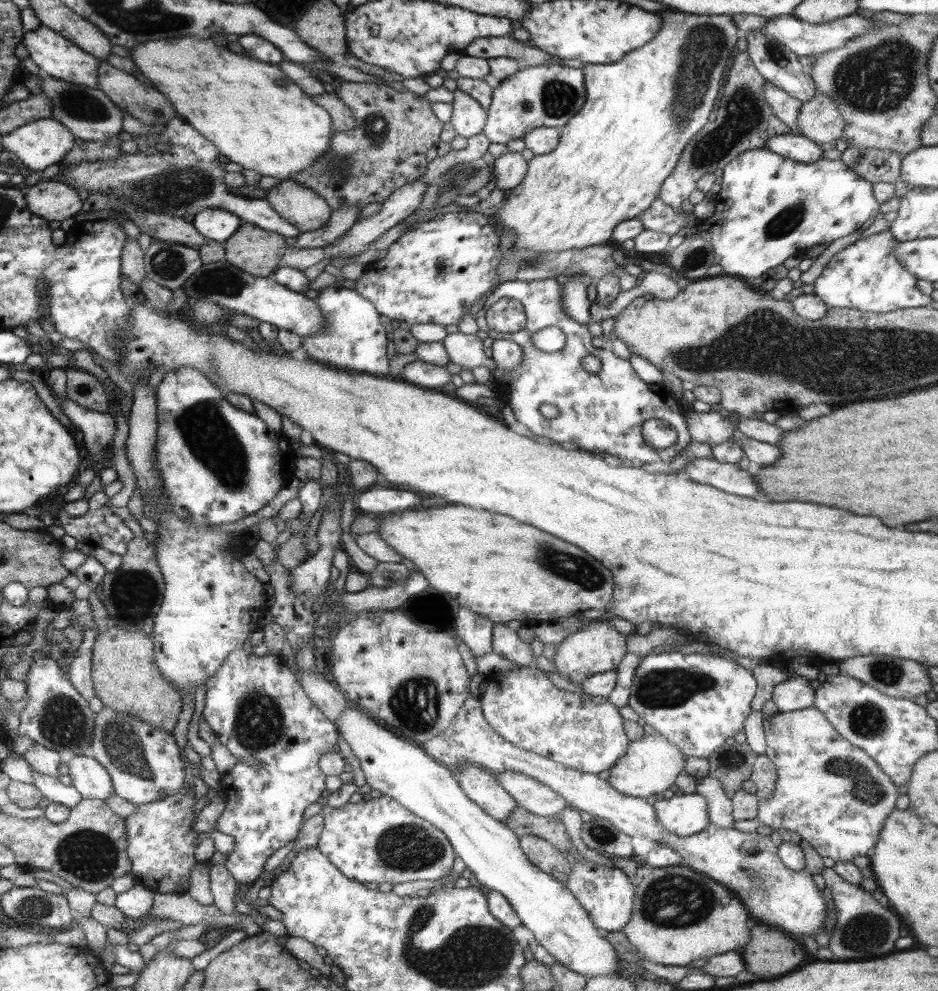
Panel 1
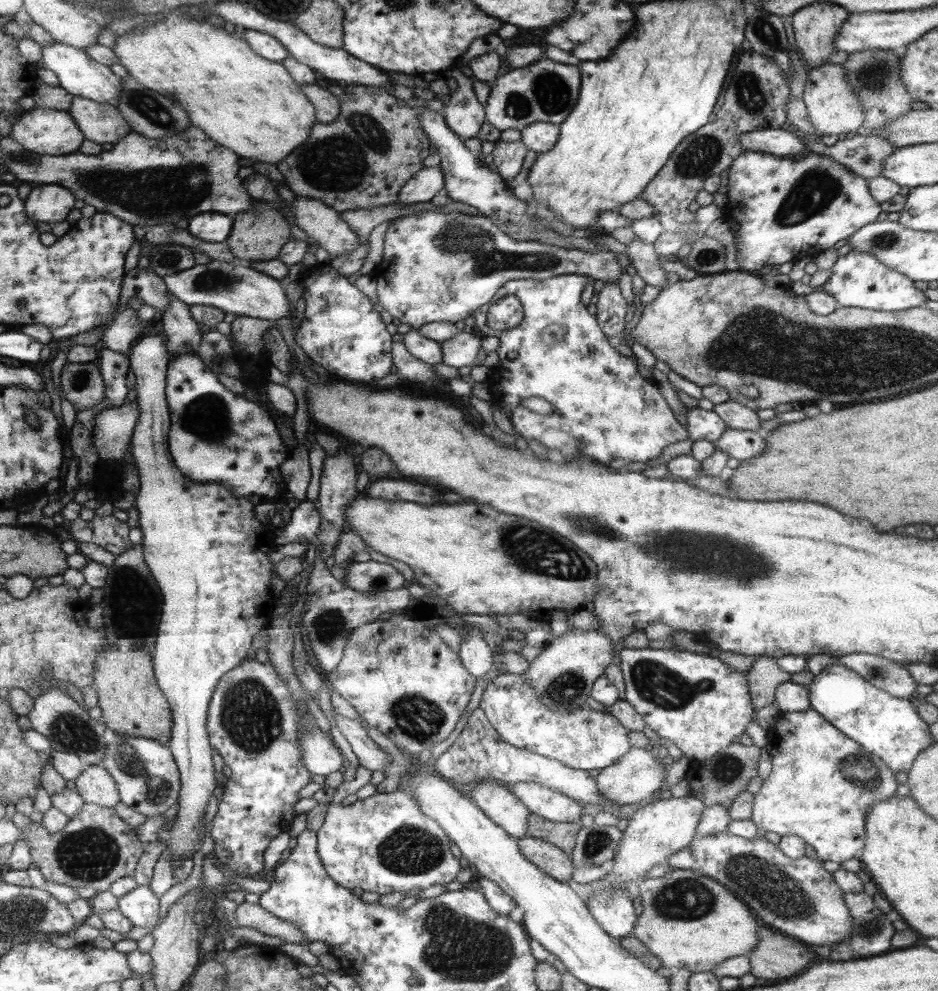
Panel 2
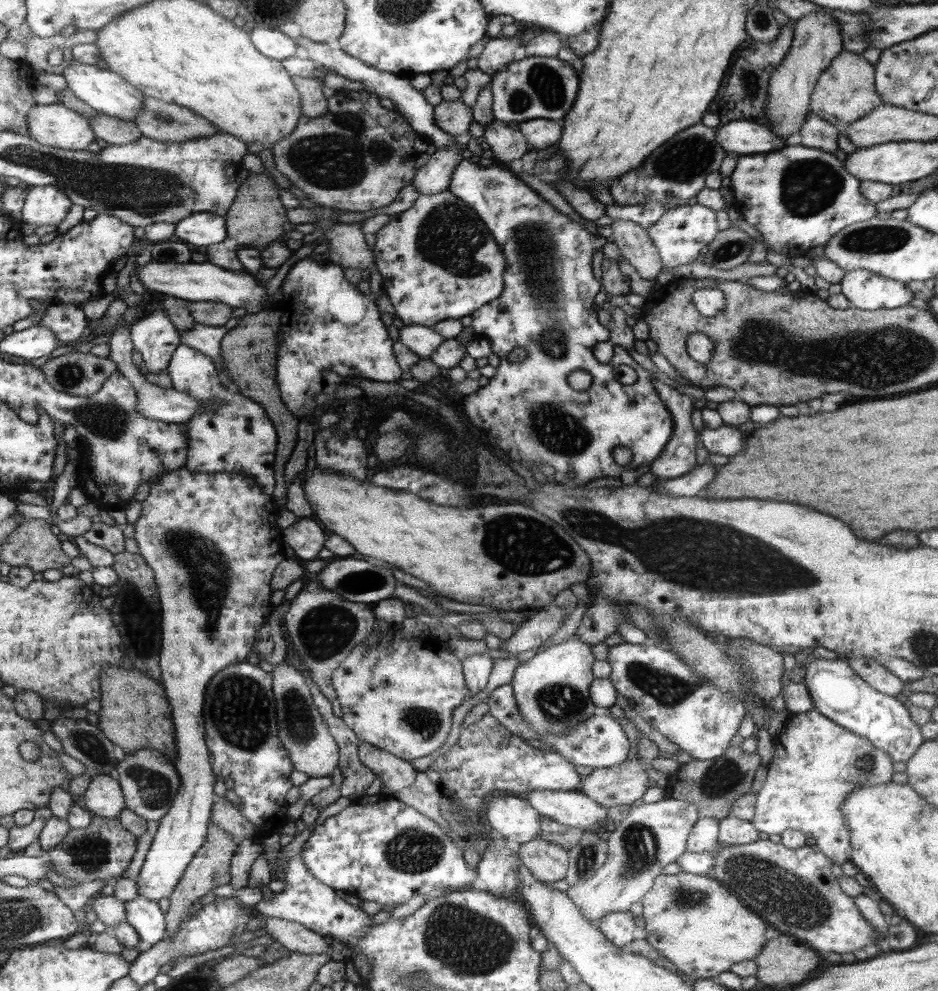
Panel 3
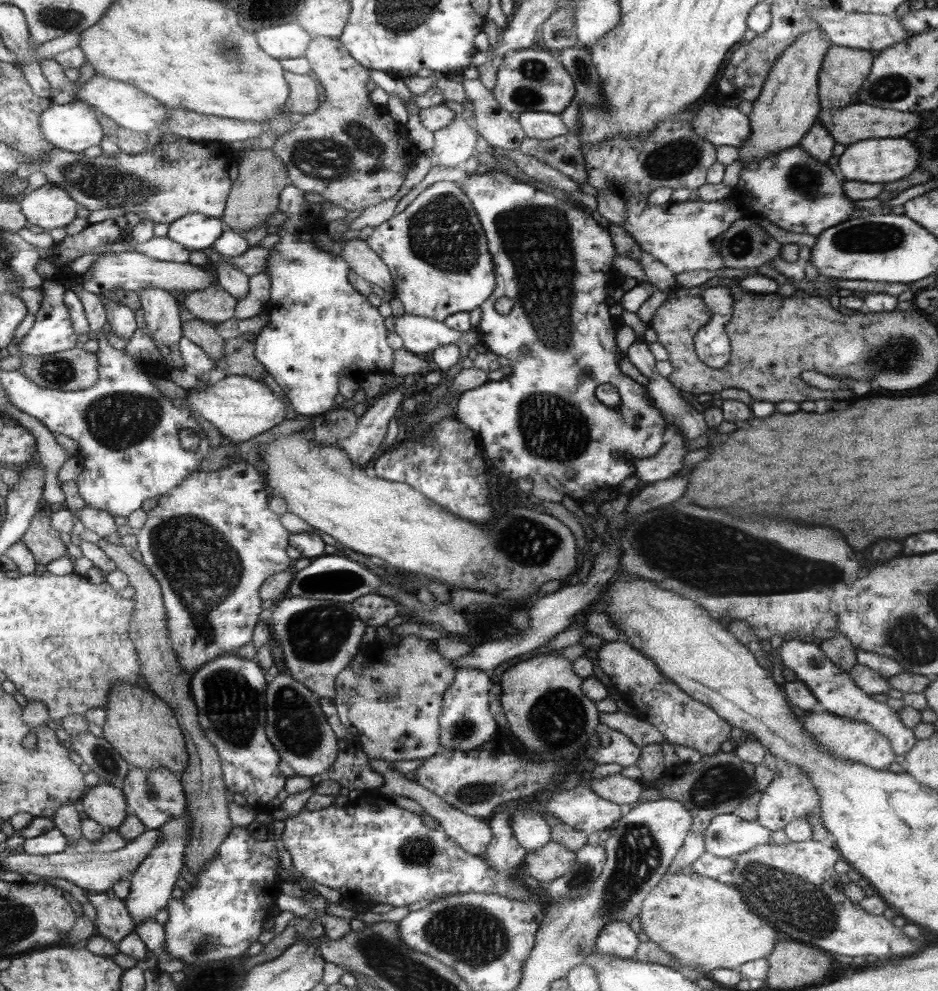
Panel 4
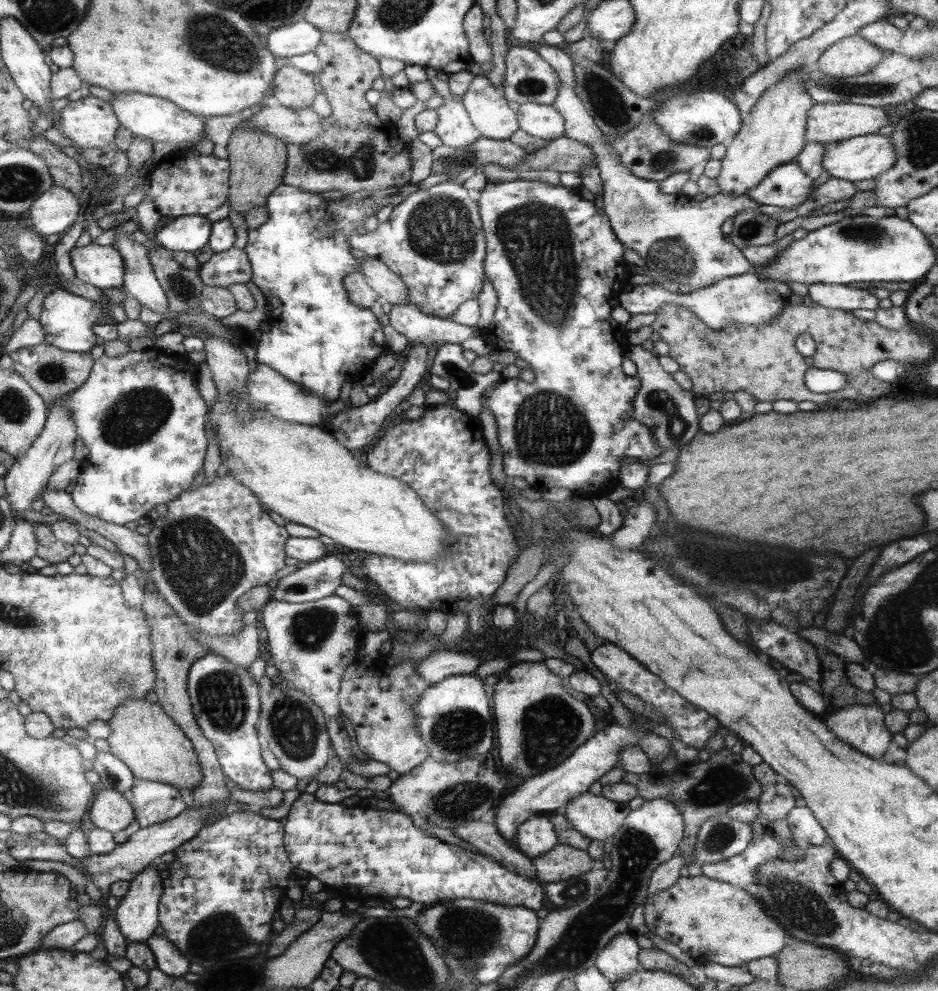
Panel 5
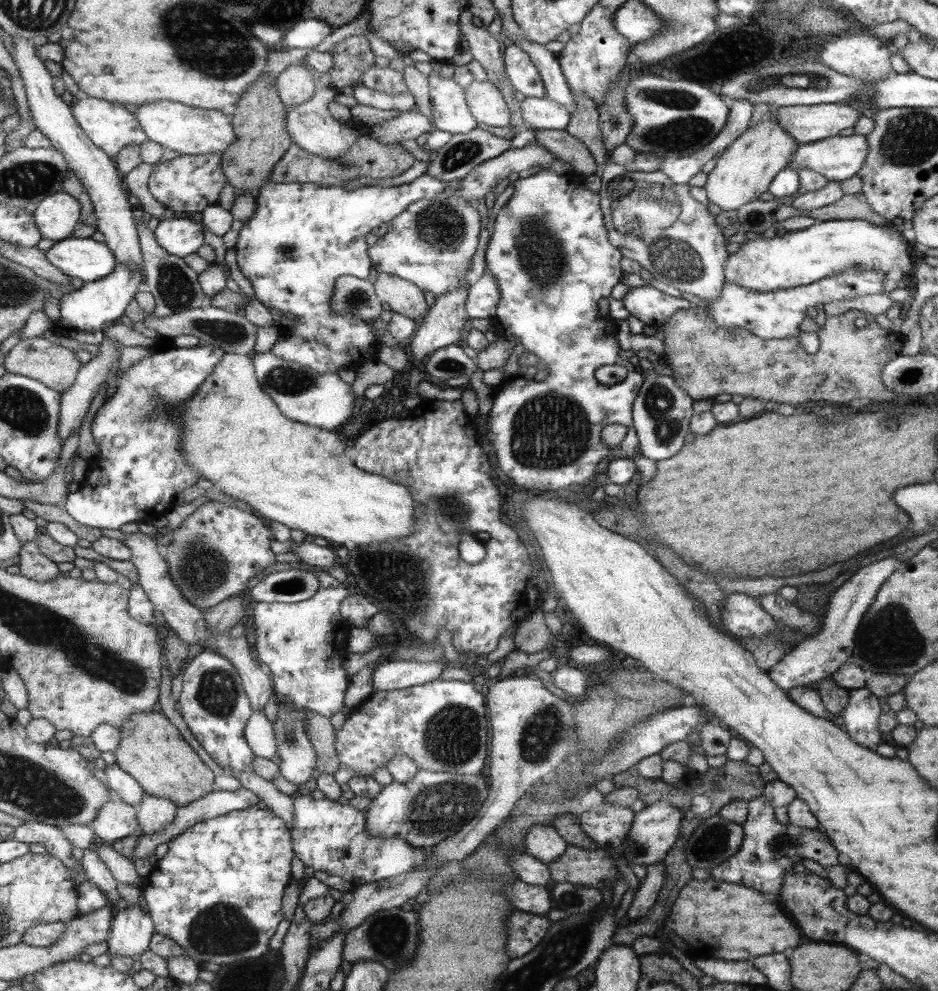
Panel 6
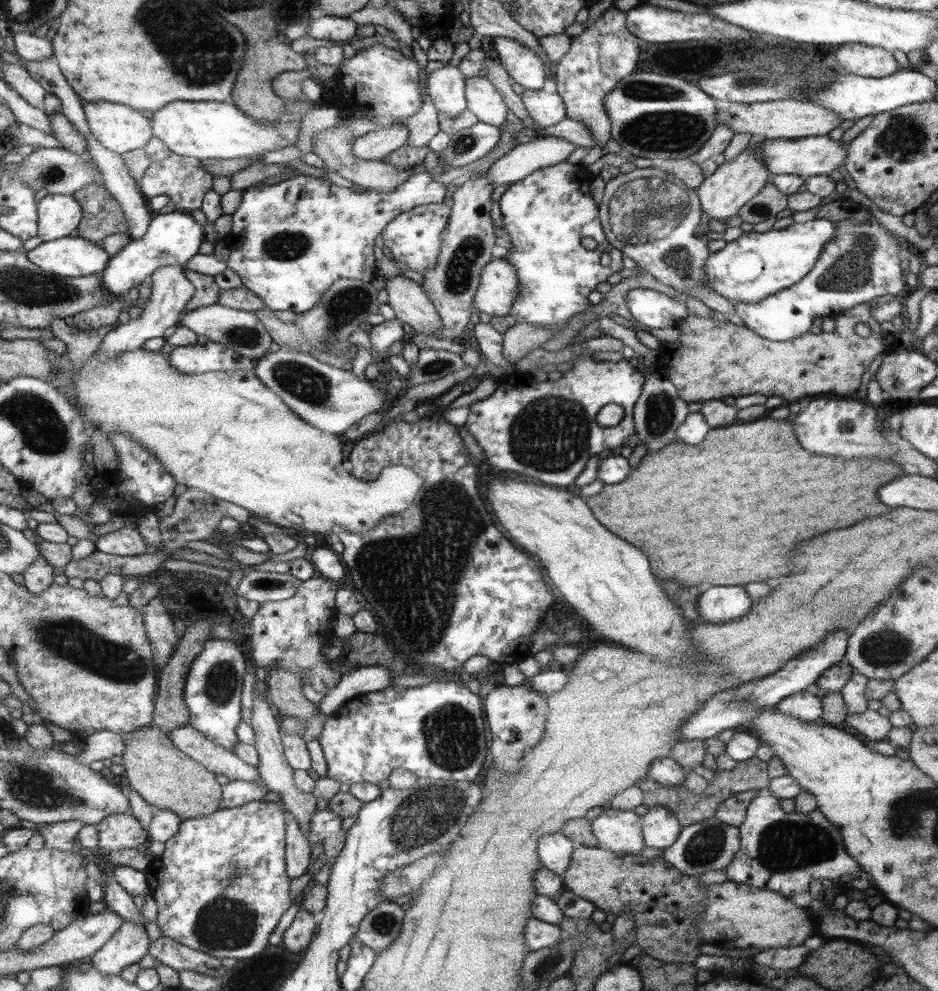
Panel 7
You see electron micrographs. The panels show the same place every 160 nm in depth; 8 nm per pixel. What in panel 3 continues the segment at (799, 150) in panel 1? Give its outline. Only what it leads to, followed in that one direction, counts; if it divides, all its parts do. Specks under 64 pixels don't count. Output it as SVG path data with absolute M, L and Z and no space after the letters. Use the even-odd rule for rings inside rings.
M742 119L720 125L715 132L715 142L719 148L738 156L777 151L787 145L786 139L774 134L769 127Z

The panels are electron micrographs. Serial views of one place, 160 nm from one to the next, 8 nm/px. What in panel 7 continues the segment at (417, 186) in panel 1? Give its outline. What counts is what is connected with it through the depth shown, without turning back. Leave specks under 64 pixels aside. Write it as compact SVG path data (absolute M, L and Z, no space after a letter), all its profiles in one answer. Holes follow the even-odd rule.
M445 63L433 70L426 82L428 94L438 112L455 117L467 108L465 76L457 66Z

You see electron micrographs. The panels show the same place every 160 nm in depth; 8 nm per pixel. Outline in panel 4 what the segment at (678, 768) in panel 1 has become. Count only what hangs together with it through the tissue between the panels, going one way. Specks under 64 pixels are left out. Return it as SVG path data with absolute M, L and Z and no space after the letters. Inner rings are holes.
M622 773L594 779L588 785L604 800L610 800L613 804L618 805L630 805L632 802L636 802L644 788L636 782L636 779L630 780Z

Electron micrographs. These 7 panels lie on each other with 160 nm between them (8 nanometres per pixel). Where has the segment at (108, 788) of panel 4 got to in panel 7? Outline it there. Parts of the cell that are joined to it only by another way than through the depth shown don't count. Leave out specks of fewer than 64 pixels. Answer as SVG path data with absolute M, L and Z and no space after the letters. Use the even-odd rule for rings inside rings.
M130 813L108 816L96 824L99 834L98 851L103 848L119 851L122 848L138 848L148 842L150 834L140 824L138 818Z

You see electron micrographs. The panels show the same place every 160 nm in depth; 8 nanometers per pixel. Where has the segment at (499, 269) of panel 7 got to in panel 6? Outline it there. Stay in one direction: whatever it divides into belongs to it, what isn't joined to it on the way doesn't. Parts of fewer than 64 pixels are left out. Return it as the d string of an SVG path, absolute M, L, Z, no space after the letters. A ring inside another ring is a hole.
M486 268L484 274L471 282L467 294L470 319L492 319L502 298L496 277Z

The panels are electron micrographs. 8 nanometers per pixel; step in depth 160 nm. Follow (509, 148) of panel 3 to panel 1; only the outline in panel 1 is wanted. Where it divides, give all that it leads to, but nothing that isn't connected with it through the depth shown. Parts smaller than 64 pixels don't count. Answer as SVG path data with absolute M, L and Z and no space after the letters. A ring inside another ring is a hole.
M506 152L495 158L493 165L496 189L506 193L523 183L527 175L527 161L519 152Z

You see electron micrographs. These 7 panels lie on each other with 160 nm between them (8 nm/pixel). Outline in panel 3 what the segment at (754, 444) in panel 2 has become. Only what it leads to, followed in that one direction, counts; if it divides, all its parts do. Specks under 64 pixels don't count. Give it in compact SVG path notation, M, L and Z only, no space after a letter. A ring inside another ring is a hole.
M726 424L718 428L703 427L698 433L698 439L710 454L722 454L727 457L739 454L746 440L738 427Z

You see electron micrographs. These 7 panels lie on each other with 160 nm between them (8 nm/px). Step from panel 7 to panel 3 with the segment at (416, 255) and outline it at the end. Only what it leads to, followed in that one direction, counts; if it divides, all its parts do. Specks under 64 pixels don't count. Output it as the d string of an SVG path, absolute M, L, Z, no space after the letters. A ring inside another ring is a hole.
M448 190L436 194L422 194L418 202L414 202L412 208L406 210L403 214L390 216L389 224L386 224L376 232L376 244L374 244L373 253L375 254L377 269L383 277L384 294L389 296L395 308L396 316L406 326L426 326L433 329L434 324L440 323L441 321L471 316L474 311L478 311L485 304L490 303L491 300L498 299L503 292L503 274L507 270L508 264L506 257L504 257L503 246L500 246L499 241L491 235L487 226L480 220L479 214L470 205L464 203L454 193L448 192Z

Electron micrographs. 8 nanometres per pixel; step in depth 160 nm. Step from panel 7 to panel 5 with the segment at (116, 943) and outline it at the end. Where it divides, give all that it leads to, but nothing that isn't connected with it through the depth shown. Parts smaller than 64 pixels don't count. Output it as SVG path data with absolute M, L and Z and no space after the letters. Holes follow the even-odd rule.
M155 861L130 880L128 892L118 898L118 906L113 909L118 928L128 943L146 943L158 928L158 904L163 888L154 888L154 878L160 878L156 870L160 864Z

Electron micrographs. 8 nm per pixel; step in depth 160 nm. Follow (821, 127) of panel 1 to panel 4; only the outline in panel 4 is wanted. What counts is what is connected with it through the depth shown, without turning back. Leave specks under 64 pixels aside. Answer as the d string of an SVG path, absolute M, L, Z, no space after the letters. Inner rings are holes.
M832 45L825 52L818 73L819 101L822 109L842 108L847 104L858 103L857 94L866 76L871 71L874 56L872 51Z

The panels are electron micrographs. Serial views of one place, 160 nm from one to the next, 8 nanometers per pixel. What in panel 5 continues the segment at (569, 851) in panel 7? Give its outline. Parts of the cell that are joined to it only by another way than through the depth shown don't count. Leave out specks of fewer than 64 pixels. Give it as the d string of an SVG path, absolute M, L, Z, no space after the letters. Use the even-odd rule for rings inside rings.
M532 815L516 830L516 844L524 854L536 857L551 851L559 843L559 835L547 817Z

